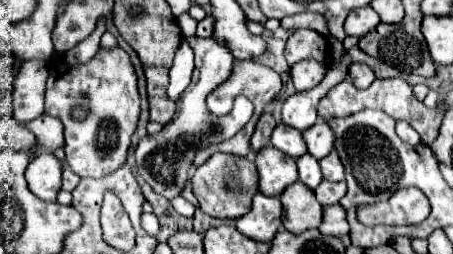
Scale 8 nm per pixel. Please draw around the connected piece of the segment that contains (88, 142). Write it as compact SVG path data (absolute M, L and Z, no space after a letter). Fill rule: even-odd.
M101 48L91 62L67 66L67 72L63 72L63 66L67 66L63 58L55 58L49 66L45 112L59 118L65 126L65 154L71 170L81 178L105 178L125 164L131 136L137 128L141 112L137 74L127 52L121 48ZM75 104L91 104L95 112L91 112L83 124L75 124L75 120L71 120L71 108L75 108Z

